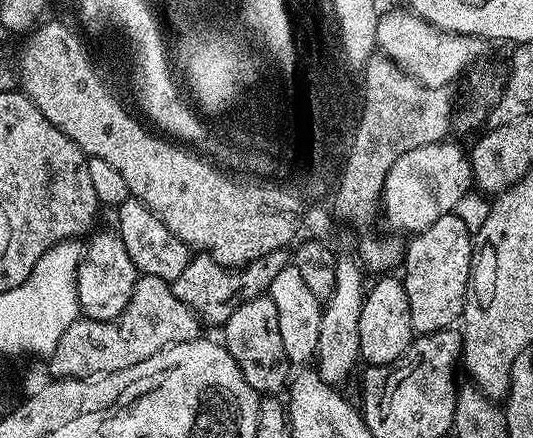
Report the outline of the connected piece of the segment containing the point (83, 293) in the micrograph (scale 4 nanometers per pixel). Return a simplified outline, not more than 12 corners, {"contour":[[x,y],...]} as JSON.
{"contour":[[115,232],[85,245],[77,270],[79,309],[118,318],[138,273]]}

